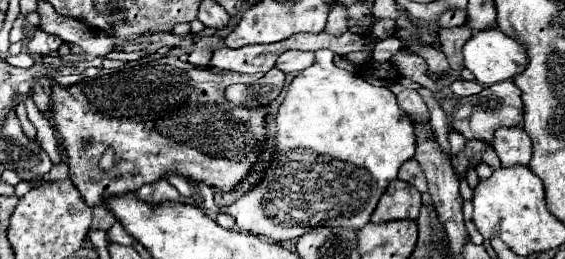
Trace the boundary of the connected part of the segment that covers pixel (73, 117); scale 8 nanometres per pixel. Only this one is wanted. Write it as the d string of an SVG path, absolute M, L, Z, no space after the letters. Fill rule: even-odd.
M162 56L158 60L130 62L120 70L120 74L102 74L94 80L78 82L74 86L64 88L52 84L50 114L54 120L54 130L62 138L70 166L70 180L74 186L78 186L82 200L94 208L110 198L136 192L140 186L152 184L168 174L204 182L212 188L218 188L220 192L232 190L252 168L266 136L262 110L230 106L224 98L224 90L238 82L250 84L252 76L242 76L238 72L218 72L214 68L198 68L188 62L180 62L178 56ZM86 138L92 144L82 150L82 140ZM108 146L114 146L116 164L110 172L100 172L98 158Z

